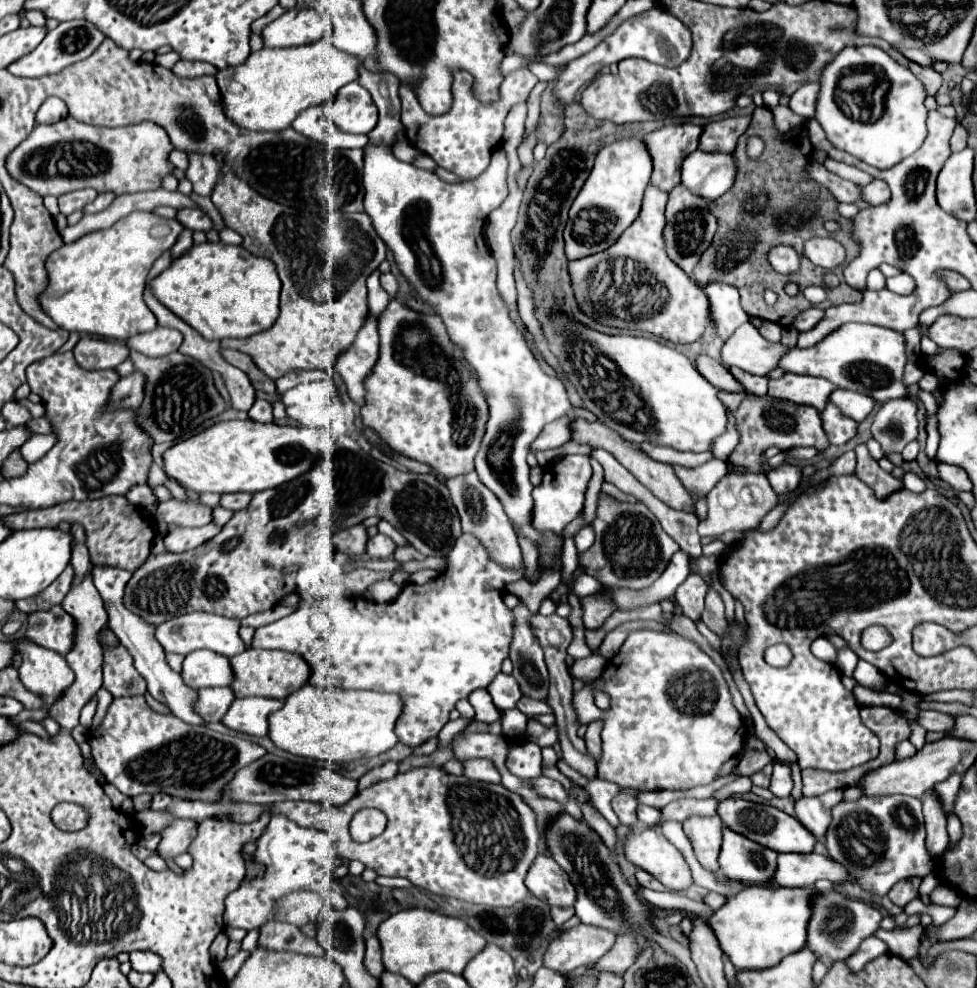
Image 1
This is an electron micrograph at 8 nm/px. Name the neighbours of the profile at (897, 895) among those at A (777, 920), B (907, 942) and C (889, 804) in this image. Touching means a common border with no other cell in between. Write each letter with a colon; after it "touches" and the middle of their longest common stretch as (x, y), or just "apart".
A: apart
B: apart
C: touches (902, 880)

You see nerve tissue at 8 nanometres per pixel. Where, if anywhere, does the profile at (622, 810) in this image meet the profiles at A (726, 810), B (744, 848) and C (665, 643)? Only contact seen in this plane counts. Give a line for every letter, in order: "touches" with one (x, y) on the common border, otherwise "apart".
A: apart
B: apart
C: touches (632, 787)

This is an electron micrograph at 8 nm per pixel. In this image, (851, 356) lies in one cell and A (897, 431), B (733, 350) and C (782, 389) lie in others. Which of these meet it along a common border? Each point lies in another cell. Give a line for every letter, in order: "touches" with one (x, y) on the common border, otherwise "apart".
A: touches (893, 398)
B: touches (780, 360)
C: touches (815, 376)

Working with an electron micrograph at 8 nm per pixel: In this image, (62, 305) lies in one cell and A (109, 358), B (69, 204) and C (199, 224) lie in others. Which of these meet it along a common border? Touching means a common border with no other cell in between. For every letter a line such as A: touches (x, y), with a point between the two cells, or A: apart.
A: touches (103, 337)
B: apart
C: touches (180, 222)

